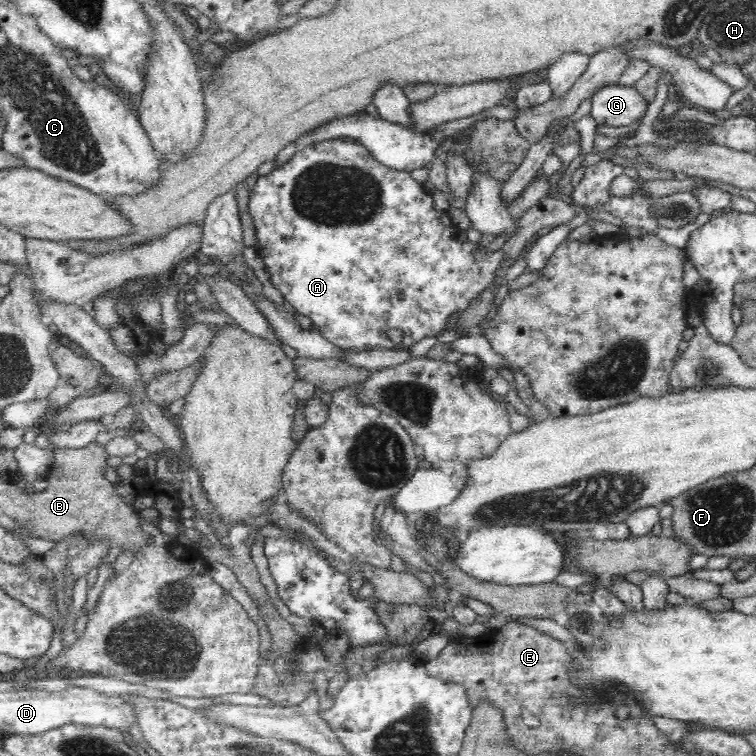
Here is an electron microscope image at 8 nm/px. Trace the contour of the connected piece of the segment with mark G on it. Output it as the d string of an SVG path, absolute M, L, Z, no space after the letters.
M606 84L590 99L591 115L600 126L628 126L647 111L646 99L634 85Z

